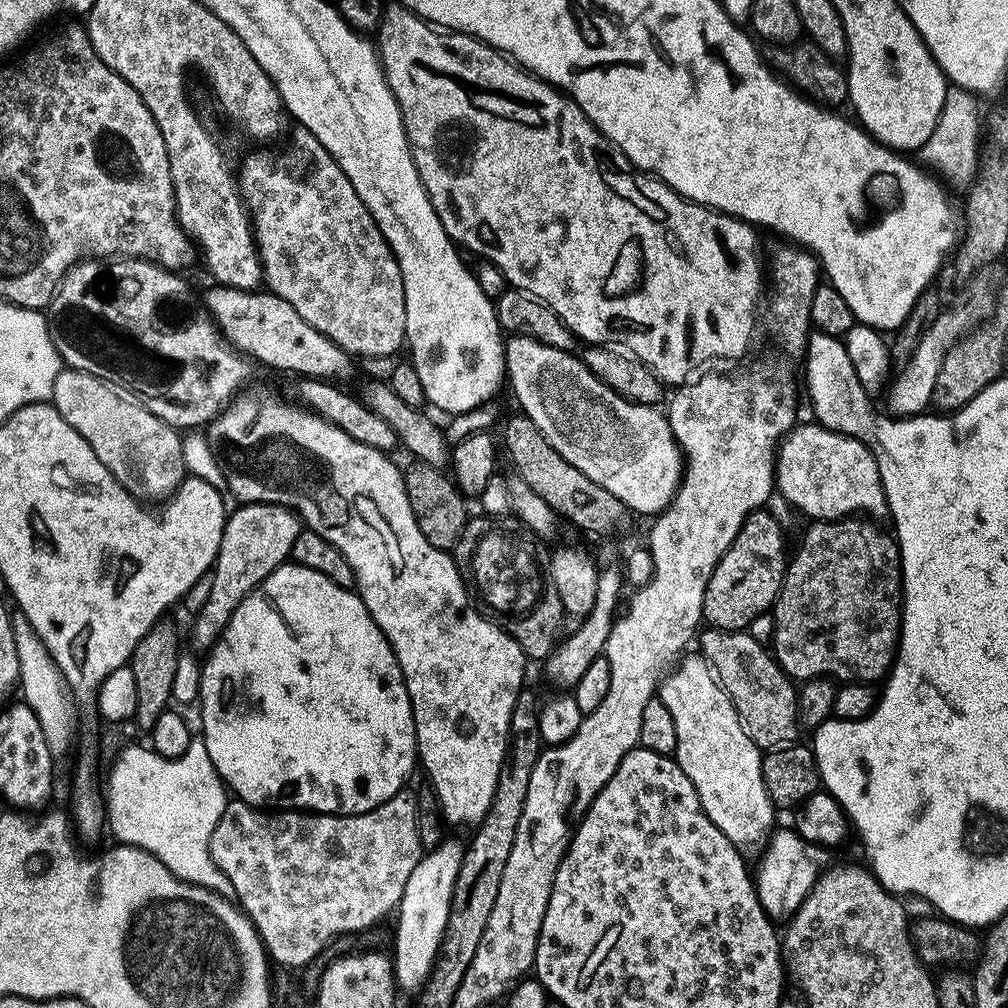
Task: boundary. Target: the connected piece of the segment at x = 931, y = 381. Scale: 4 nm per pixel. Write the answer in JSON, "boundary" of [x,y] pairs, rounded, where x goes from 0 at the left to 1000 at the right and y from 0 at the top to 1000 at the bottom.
{"boundary":[[[980,282],[963,283],[964,291],[957,298],[951,300],[944,311],[934,313],[927,323],[923,324],[921,330],[917,331],[908,342],[909,350],[905,358],[893,369],[885,390],[881,393],[881,405],[886,414],[904,415],[917,410],[926,404],[928,395],[928,383],[931,382],[931,373],[935,368],[936,360],[938,359],[940,349],[946,347],[953,336],[959,333],[965,323],[972,323],[979,318],[980,314],[987,308],[988,290]]]}

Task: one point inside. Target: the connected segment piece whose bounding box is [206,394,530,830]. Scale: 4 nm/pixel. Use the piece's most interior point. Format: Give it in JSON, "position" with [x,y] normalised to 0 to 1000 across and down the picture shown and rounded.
{"position":[461,669]}

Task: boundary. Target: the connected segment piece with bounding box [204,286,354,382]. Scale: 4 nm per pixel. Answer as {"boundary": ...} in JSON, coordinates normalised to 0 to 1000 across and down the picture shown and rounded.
{"boundary":[[[210,284],[210,287],[203,292],[202,302],[207,310],[205,313],[212,318],[223,338],[247,358],[255,357],[256,360],[263,361],[264,364],[271,365],[274,369],[291,369],[294,375],[337,379],[337,376],[351,361],[350,354],[340,349],[330,337],[323,335],[323,331],[312,327],[312,323],[308,323],[308,319],[304,319],[300,312],[296,312],[296,308],[288,304],[288,300],[269,292],[263,292],[263,294],[259,292],[257,289],[238,290],[235,286],[217,284]]]}

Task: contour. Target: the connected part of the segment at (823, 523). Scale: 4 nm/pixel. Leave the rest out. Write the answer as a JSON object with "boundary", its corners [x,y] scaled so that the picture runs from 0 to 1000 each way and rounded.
{"boundary":[[[842,514],[840,516],[814,516],[805,521],[806,525],[798,532],[794,545],[789,545],[785,553],[782,567],[778,570],[778,580],[774,592],[770,594],[768,612],[770,611],[770,624],[766,627],[765,646],[774,659],[774,663],[787,677],[801,677],[803,675],[816,675],[824,672],[826,676],[836,677],[838,680],[855,679],[868,680],[868,675],[876,676],[884,668],[893,646],[893,629],[897,617],[895,600],[897,598],[897,569],[893,559],[893,541],[888,531],[876,528],[872,519],[861,514]]]}

